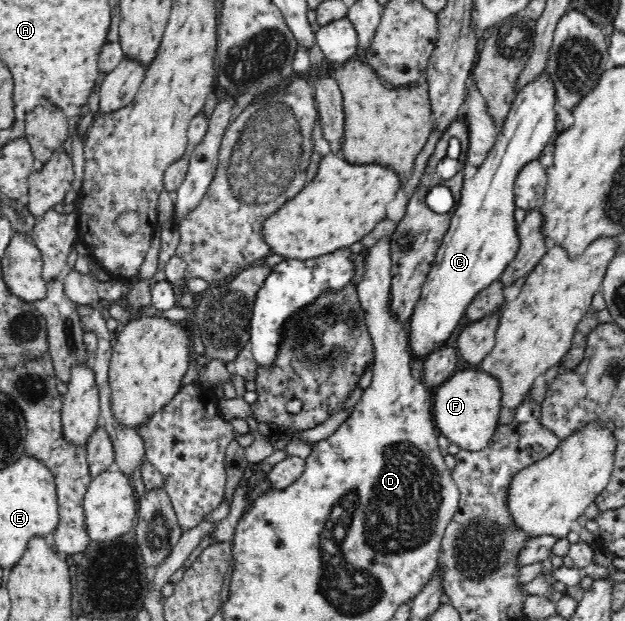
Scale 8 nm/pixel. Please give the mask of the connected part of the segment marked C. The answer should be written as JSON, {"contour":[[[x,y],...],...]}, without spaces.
{"contour":[[[543,71],[515,95],[488,158],[471,178],[464,178],[448,231],[426,275],[420,300],[408,319],[408,346],[412,358],[428,357],[446,346],[474,297],[493,281],[500,280],[504,269],[518,253],[520,236],[514,218],[514,181],[524,166],[539,160],[542,149],[552,139],[556,131],[556,105],[554,83]]]}

